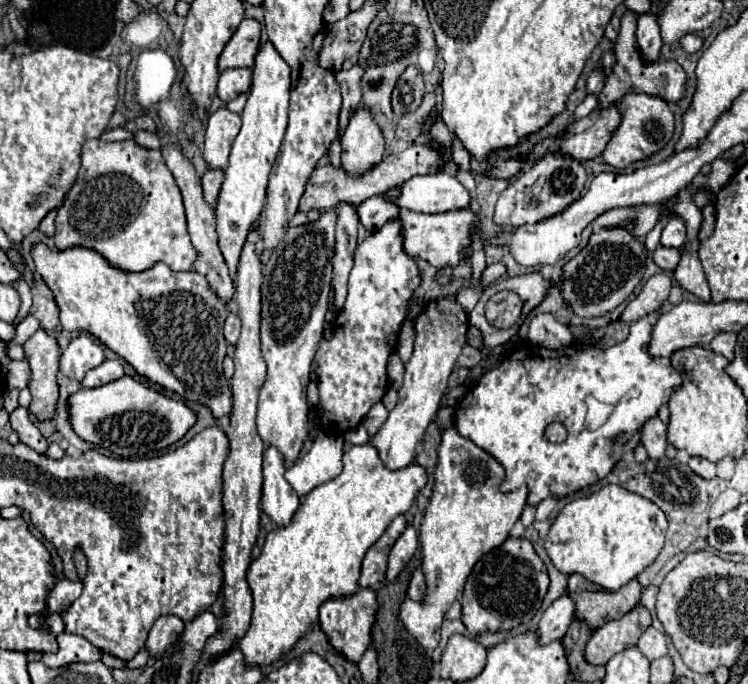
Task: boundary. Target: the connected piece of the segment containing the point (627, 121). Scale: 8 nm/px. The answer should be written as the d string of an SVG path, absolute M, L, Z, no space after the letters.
M630 93L630 95L622 97L620 111L622 111L622 123L602 153L602 157L606 159L608 165L612 165L616 169L626 169L632 163L648 159L654 153L662 151L672 141L674 115L666 101L652 97L652 95L644 95L644 93L640 93L640 95Z

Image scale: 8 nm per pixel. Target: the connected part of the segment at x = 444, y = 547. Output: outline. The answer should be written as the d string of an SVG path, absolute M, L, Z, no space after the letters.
M448 427L442 433L438 461L434 467L434 489L420 525L426 593L422 601L406 597L400 605L400 619L404 627L426 651L436 649L440 643L440 625L450 605L464 591L466 579L476 561L508 539L512 525L526 507L524 487L504 495L500 493L502 479L504 469L496 463L496 459L492 459L492 455L476 447L470 439L458 435L454 427Z

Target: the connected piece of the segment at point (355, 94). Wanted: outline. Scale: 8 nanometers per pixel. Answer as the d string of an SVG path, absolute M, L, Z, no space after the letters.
M354 63L354 67L348 73L336 73L336 81L342 87L342 97L344 97L342 111L340 111L340 133L348 125L348 119L350 119L352 111L356 111L356 107L360 107L362 75L364 75L364 69L358 63Z

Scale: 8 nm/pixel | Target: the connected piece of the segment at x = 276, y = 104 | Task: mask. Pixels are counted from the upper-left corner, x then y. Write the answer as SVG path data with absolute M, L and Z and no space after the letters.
M266 41L260 43L256 61L254 61L254 79L250 95L242 113L242 129L232 145L230 163L224 171L224 183L218 195L216 215L218 215L218 243L230 273L236 273L242 245L246 241L252 223L260 217L266 203L266 185L268 173L276 161L286 123L288 123L288 99L290 99L290 67L278 55L276 47Z

